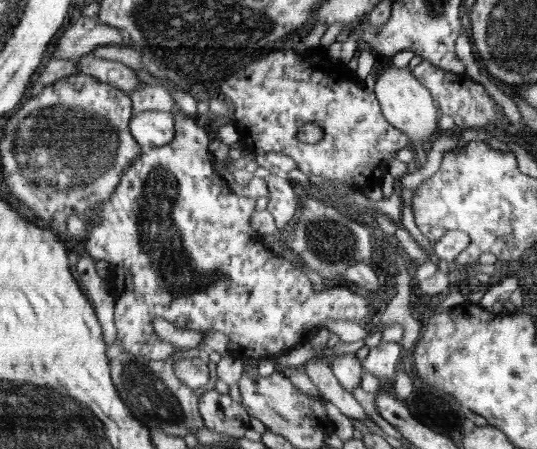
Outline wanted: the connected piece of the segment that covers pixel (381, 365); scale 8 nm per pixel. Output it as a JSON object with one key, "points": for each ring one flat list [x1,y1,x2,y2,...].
{"points":[[382,342,369,349,361,366,380,379,378,392,390,388,393,383,396,365,403,356,402,345,399,342]]}

